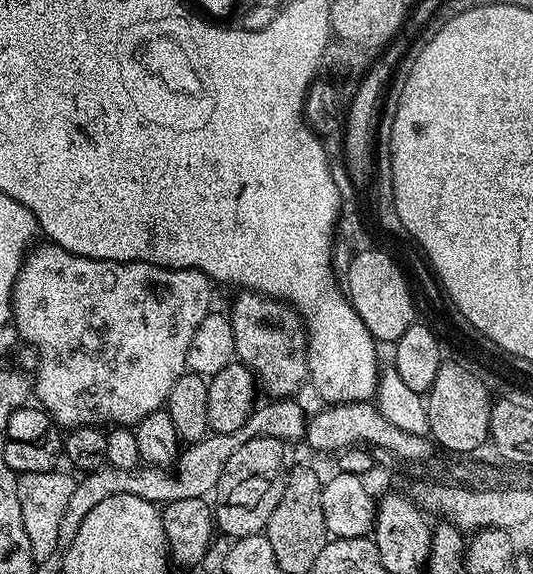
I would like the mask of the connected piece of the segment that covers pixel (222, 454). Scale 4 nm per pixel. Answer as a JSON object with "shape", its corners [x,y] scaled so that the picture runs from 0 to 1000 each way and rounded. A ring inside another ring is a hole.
{"shape":[[[510,695],[499,704],[503,706],[486,704],[478,711],[458,737],[458,744],[443,744],[443,751],[433,754],[396,753],[377,768],[351,774],[321,817],[272,807],[251,817],[227,817],[201,807],[193,817],[176,817],[148,829],[139,841],[135,869],[128,869],[128,890],[120,890],[120,904],[113,908],[111,951],[129,949],[143,925],[150,925],[150,911],[158,911],[165,890],[173,890],[180,876],[210,869],[210,862],[263,862],[263,869],[278,869],[298,883],[330,869],[392,868],[413,841],[420,814],[428,814],[428,800],[435,800],[435,793],[448,779],[458,779],[458,772],[482,761],[508,761],[531,772],[565,770],[572,763],[578,720],[567,714],[559,695]]]}

